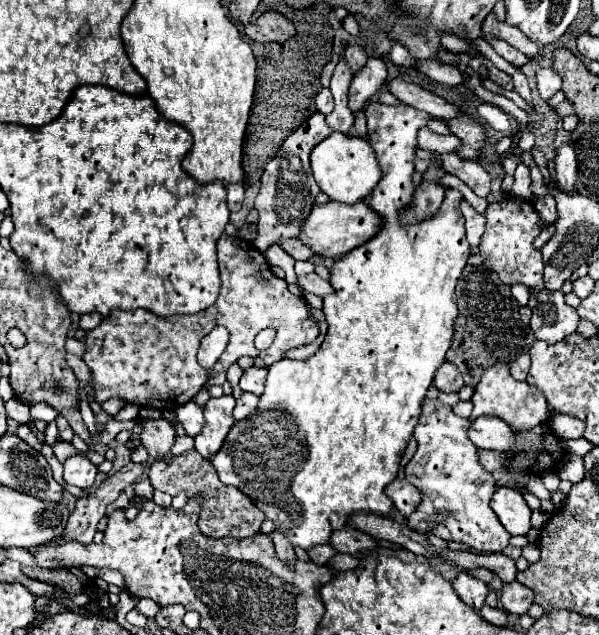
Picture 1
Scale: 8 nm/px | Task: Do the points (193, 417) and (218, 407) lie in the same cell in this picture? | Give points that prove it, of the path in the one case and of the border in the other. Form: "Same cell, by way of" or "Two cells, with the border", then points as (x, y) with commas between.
Two cells, with the border (194, 437), (196, 437), (200, 432), (202, 432), (202, 428), (205, 424), (203, 408)

